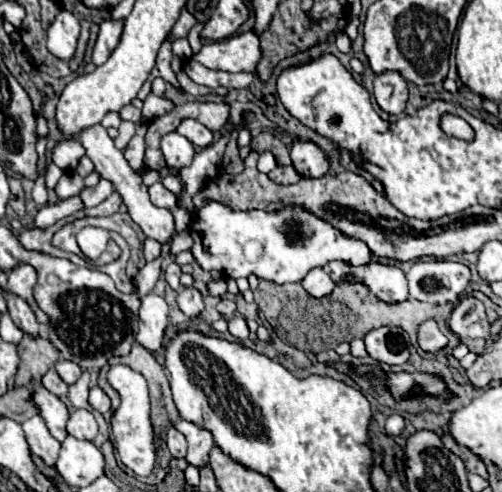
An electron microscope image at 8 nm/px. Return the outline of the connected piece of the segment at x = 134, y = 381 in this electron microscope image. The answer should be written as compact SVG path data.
M112 365L106 379L118 391L121 398L120 409L112 415L112 431L114 431L120 461L136 475L150 475L152 439L150 439L150 401L148 401L147 382L140 373L126 365Z

